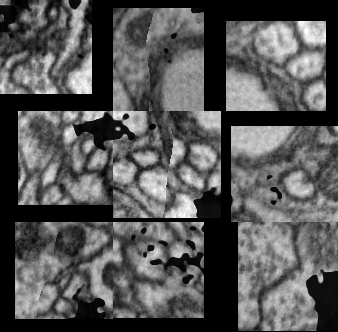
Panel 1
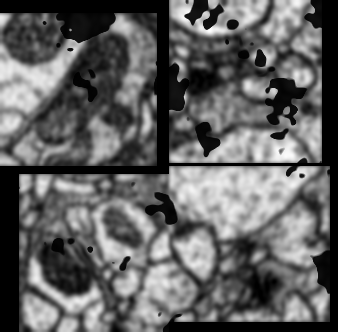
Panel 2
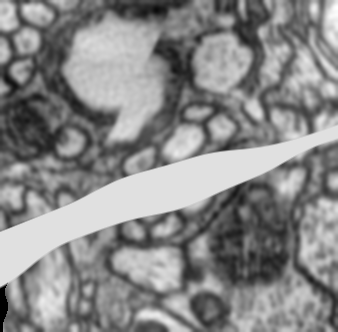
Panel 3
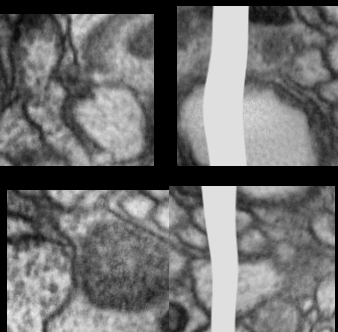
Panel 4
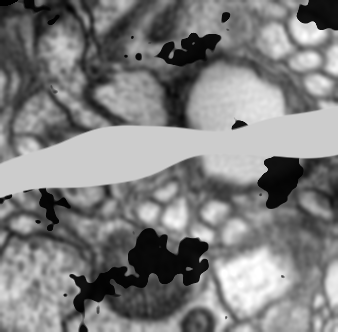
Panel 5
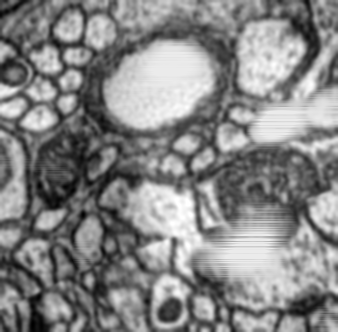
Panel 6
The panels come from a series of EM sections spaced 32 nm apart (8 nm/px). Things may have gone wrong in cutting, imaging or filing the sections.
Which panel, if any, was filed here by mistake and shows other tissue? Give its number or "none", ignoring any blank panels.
2

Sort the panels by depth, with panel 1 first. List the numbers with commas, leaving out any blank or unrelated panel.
1, 3, 4, 5, 6

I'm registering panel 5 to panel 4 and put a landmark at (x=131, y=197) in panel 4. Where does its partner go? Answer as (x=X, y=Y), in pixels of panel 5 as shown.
(x=144, y=206)

